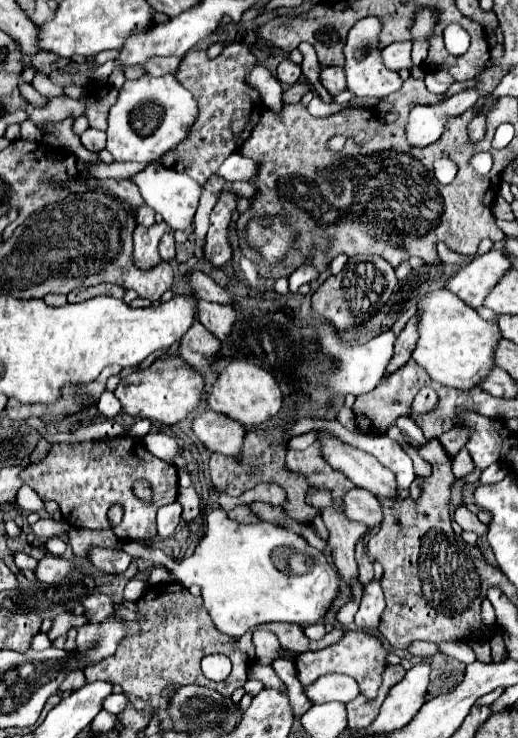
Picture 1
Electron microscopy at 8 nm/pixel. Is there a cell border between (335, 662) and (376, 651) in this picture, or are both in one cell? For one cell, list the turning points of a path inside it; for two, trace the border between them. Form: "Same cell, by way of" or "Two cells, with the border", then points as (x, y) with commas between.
Same cell, by way of (355, 651)

